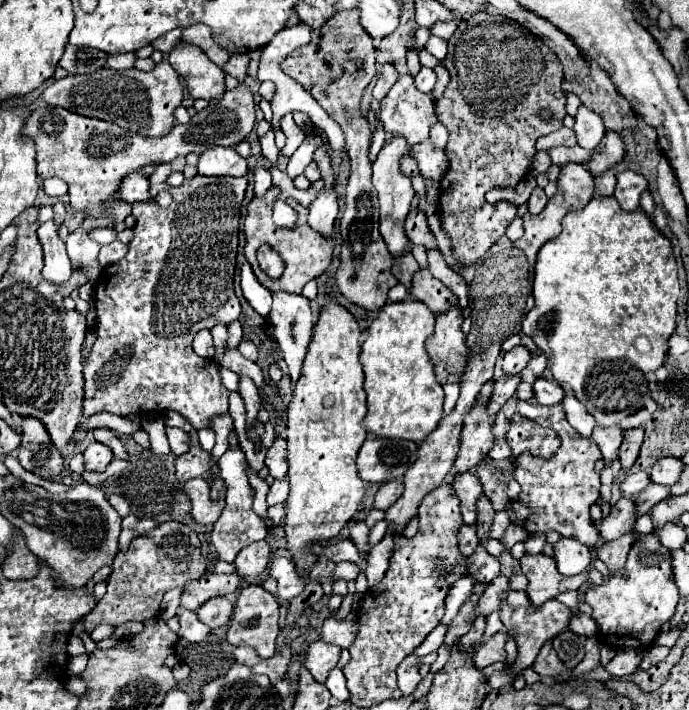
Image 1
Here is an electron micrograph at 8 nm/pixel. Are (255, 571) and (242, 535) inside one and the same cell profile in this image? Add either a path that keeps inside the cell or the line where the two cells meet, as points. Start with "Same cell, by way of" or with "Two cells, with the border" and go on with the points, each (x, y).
Two cells, with the border (234, 564), (236, 556), (242, 548), (252, 544), (252, 542), (268, 539)

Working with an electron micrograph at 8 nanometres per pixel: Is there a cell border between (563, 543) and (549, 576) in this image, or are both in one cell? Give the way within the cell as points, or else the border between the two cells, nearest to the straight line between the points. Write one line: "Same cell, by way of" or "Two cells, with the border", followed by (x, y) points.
Two cells, with the border (553, 557), (556, 561), (556, 568), (558, 569), (558, 572), (562, 574), (562, 576), (574, 576), (585, 571), (589, 571)

